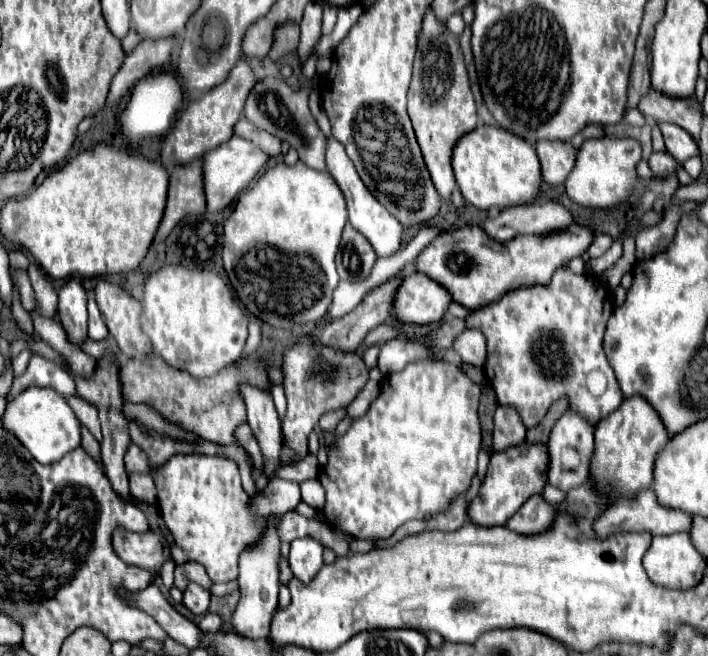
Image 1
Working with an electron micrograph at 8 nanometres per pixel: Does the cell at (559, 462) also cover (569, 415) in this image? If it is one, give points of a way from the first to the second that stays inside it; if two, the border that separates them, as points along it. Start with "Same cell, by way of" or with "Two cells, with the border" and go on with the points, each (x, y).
Same cell, by way of (558, 429)

